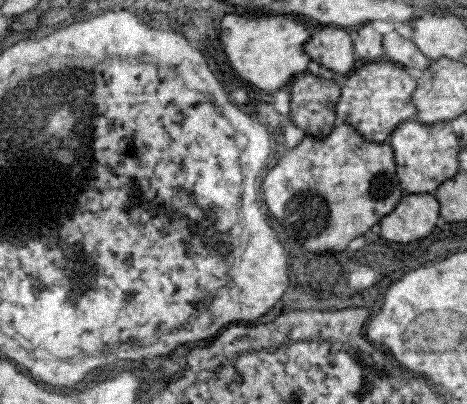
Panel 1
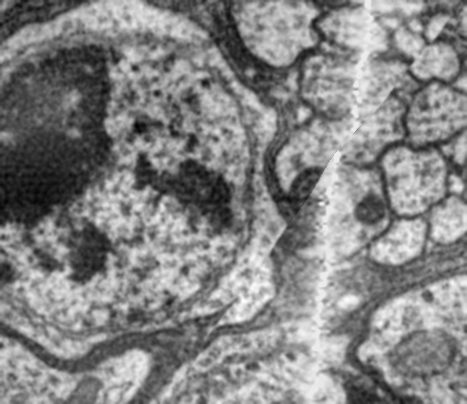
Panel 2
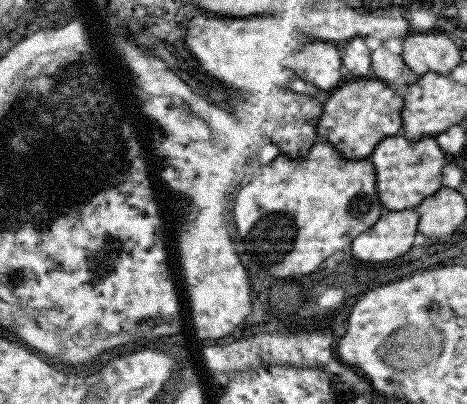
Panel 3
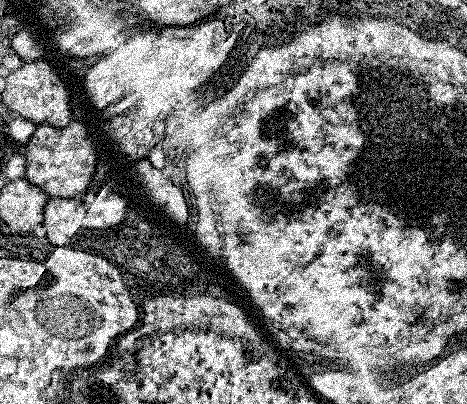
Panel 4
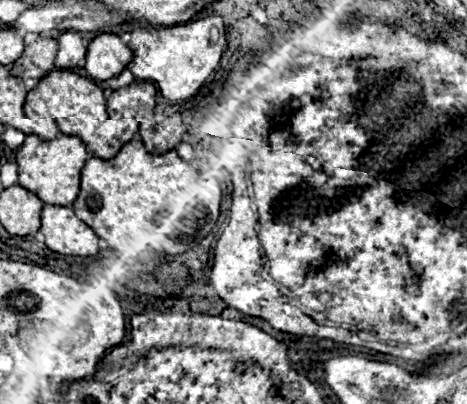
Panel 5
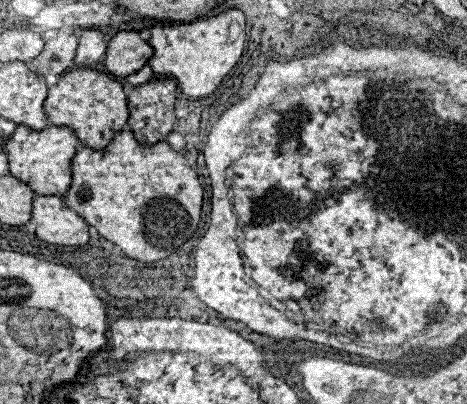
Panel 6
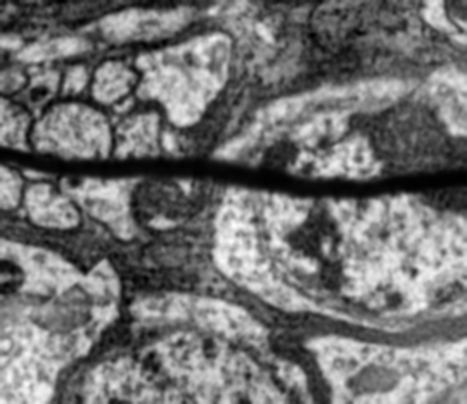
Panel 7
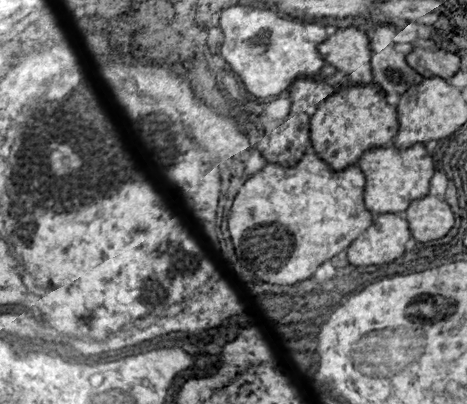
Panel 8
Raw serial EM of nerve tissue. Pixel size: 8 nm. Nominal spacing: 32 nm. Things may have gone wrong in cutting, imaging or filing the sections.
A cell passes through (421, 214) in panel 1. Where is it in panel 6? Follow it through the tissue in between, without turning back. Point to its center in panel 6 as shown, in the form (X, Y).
(57, 223)

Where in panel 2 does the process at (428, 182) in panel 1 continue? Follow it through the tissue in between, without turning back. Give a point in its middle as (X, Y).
(415, 180)

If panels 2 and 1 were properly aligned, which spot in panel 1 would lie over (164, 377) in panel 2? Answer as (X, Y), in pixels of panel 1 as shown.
(154, 400)

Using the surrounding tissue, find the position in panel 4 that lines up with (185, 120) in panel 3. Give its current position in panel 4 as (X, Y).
(241, 117)

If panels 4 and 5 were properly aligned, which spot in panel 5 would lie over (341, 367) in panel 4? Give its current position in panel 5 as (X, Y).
(363, 356)

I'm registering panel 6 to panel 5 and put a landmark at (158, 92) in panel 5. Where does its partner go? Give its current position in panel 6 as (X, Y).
(179, 88)

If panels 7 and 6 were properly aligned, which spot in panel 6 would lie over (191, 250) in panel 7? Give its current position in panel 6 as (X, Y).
(177, 280)

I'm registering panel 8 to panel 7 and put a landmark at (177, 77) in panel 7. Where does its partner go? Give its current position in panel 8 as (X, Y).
(276, 51)

